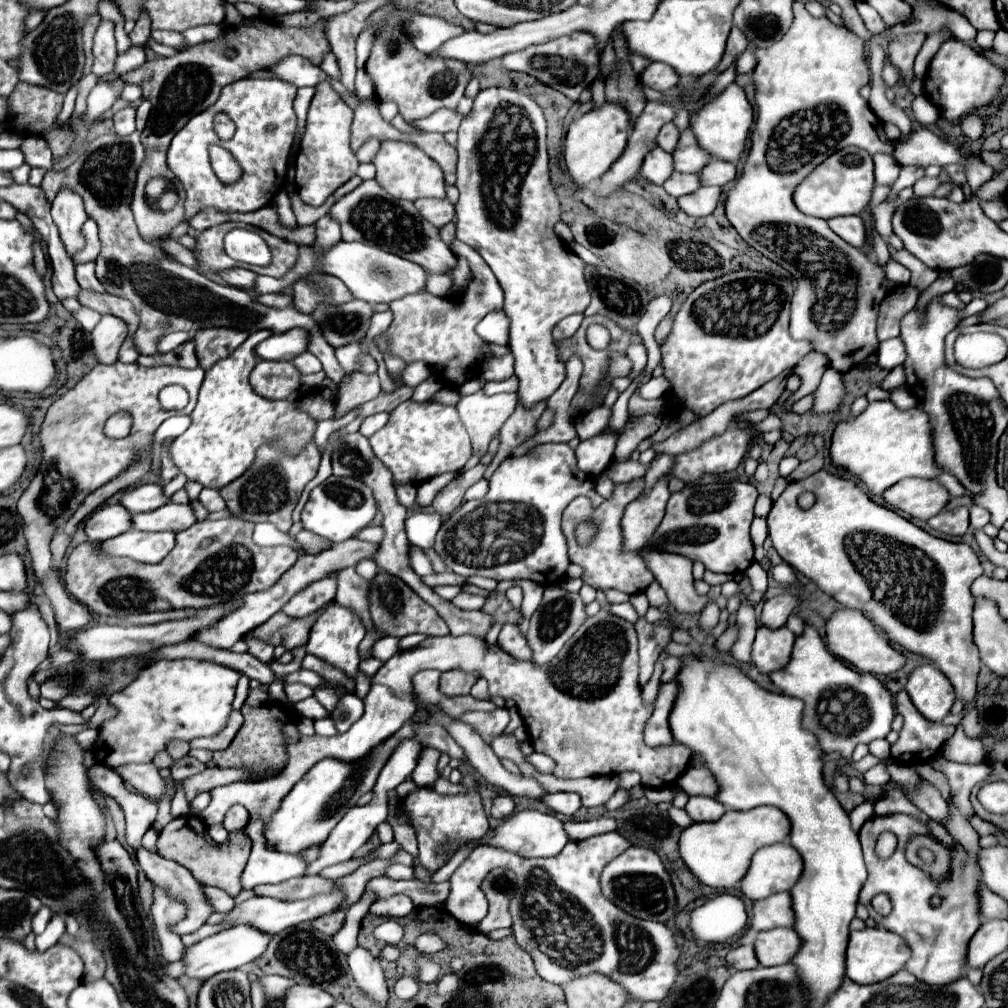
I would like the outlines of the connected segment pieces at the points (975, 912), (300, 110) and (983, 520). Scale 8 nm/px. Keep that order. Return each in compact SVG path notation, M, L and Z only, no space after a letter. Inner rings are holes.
M930 762L930 766L942 774L946 774L950 784L950 798L948 798L948 820L942 822L948 834L952 834L952 868L944 880L932 880L926 872L920 872L912 866L904 852L906 844L914 836L932 836L926 822L920 822L908 814L892 814L892 816L874 816L860 828L860 842L864 850L864 860L868 868L868 880L860 890L858 902L864 904L870 916L886 930L904 936L912 948L912 960L906 964L906 970L912 972L920 982L930 986L946 986L964 976L966 970L966 954L968 954L968 940L972 940L974 932L980 928L980 898L978 890L982 886L982 878L978 872L978 832L972 828L970 820L976 814L970 804L970 790L986 780L992 774L988 764L958 764L958 762ZM882 832L892 832L898 838L898 846L894 854L886 860L878 858L874 852L876 838ZM886 892L892 900L892 912L888 916L880 916L872 912L870 898L876 894ZM932 898L942 898L940 906L932 906Z
M298 88L296 100L294 100L294 110L296 110L296 116L298 116L298 136L302 136L302 132L304 132L306 112L308 112L312 96L314 96L314 88Z
M970 508L970 528L984 528L990 522L990 512L986 508Z

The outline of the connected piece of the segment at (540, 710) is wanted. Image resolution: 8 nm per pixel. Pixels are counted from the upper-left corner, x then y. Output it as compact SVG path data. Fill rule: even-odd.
M600 610L596 616L588 618L578 628L578 632L560 650L560 656L552 664L548 664L544 668L536 668L530 662L512 660L498 646L488 648L488 644L484 640L474 638L474 636L458 636L458 638L456 636L428 636L418 646L414 646L410 650L396 652L388 662L384 662L384 666L372 678L372 688L370 688L368 696L364 698L366 710L364 710L362 718L358 722L354 722L354 726L346 734L338 734L338 736L330 736L330 738L316 736L316 734L314 736L304 736L304 734L298 732L296 724L286 724L282 728L282 734L284 734L284 742L286 742L288 764L282 770L282 774L276 776L274 780L272 778L264 780L262 784L234 782L234 784L228 784L228 786L214 788L212 790L212 802L200 814L204 824L206 826L220 824L220 820L224 818L224 814L228 812L228 808L232 804L242 804L250 812L250 822L260 818L260 822L266 828L272 814L278 810L278 804L284 800L284 796L290 792L292 787L318 760L322 760L324 756L336 756L336 758L342 758L342 760L358 760L360 756L366 756L372 748L376 748L376 744L384 742L388 736L398 732L400 726L406 720L410 720L412 714L418 710L412 678L414 678L414 674L418 674L422 670L428 670L428 668L436 668L436 670L444 670L444 672L452 670L452 668L464 668L466 672L476 670L476 672L480 672L482 678L486 678L490 682L490 696L502 696L504 700L512 698L516 702L518 710L520 710L520 716L524 718L524 726L528 730L528 738L530 738L534 750L550 756L556 762L556 768L554 768L552 774L558 776L558 778L613 776L620 774L620 772L626 772L626 770L636 770L636 772L642 774L642 784L644 786L648 786L648 788L668 788L668 786L676 784L676 778L688 768L688 760L692 756L692 750L688 746L684 746L684 748L650 748L644 742L644 738L642 738L644 724L646 724L648 716L652 714L654 706L644 706L642 690L636 684L636 680L638 680L638 638L636 638L636 630L634 630L634 624L610 614L608 610Z

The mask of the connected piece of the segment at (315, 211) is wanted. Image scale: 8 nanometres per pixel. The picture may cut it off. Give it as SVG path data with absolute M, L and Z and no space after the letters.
M298 192L288 194L288 196L290 196L290 202L292 202L292 212L296 214L296 220L298 220L298 224L302 224L302 226L304 226L304 224L316 224L322 216L328 214L328 210L332 208L332 204L336 202L334 196L328 196L328 200L326 200L322 206L314 208L314 206L308 206L306 202L302 202L302 198L300 198Z

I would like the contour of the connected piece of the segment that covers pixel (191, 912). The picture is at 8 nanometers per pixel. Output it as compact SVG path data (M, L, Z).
M140 848L140 852L136 852L136 858L138 858L138 864L142 866L142 870L146 872L146 876L148 876L148 880L150 880L152 884L164 888L171 897L180 897L184 901L184 904L186 904L188 914L186 914L186 918L184 918L180 924L176 924L176 932L178 932L180 936L182 936L182 934L196 932L202 924L206 924L206 920L208 920L208 916L214 912L214 908L212 908L210 900L206 898L202 886L196 882L194 876L192 876L184 866L166 860L166 858L162 858L162 856L156 854L156 852L148 852L146 848Z

